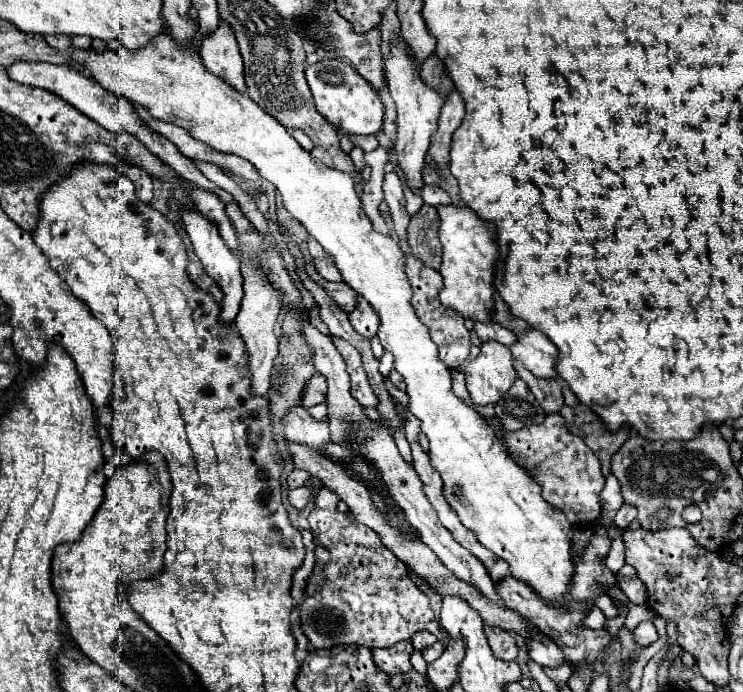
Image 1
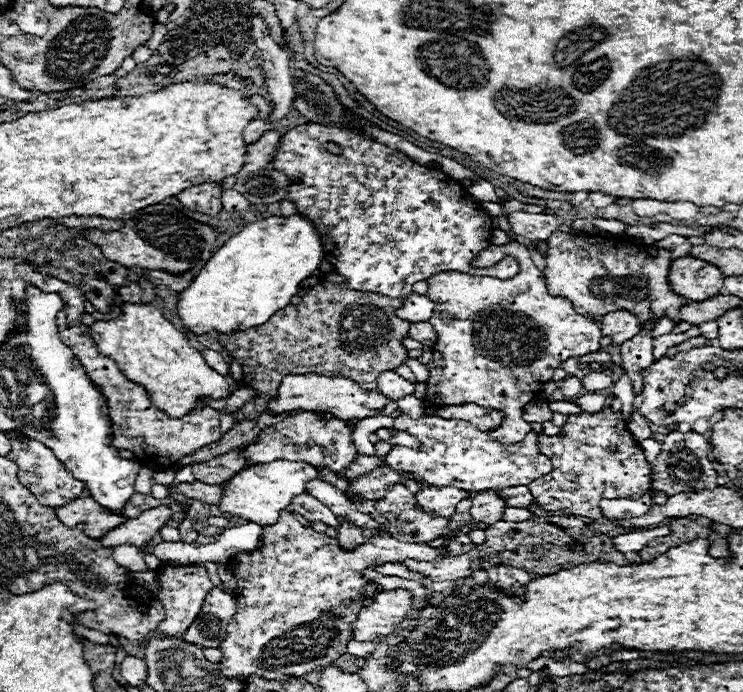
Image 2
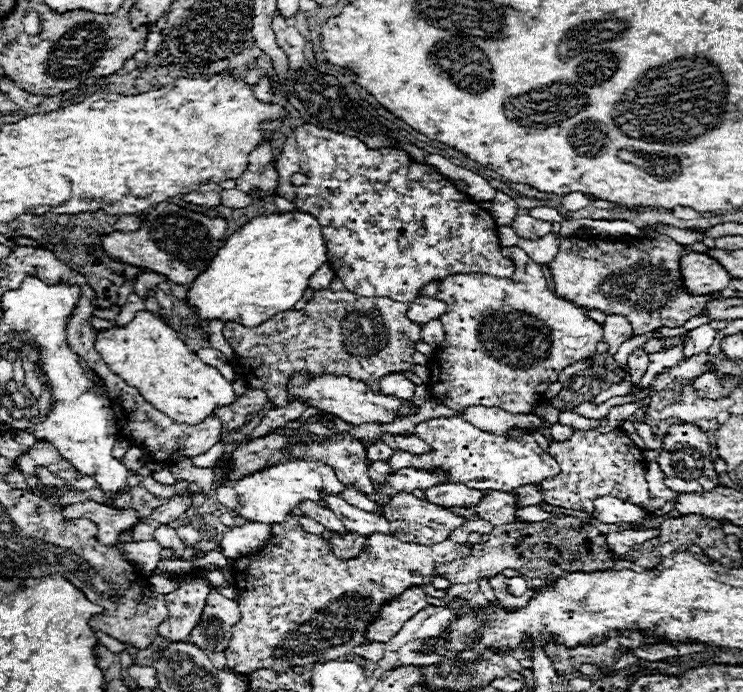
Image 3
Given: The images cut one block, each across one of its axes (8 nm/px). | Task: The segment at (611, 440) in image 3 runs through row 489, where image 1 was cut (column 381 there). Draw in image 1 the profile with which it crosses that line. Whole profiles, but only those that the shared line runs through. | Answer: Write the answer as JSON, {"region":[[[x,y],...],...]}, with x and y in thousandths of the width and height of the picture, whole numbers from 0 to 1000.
{"region":[[[433,705],[423,717],[423,737],[415,746],[425,780],[425,818],[409,850],[409,873],[398,876],[398,884],[417,931],[425,939],[466,931],[522,936],[555,922],[563,910],[579,910],[590,925],[603,922],[587,899],[576,861],[552,835],[546,815],[520,795],[503,766],[471,754],[466,743],[452,737],[452,728],[455,717]]]}

